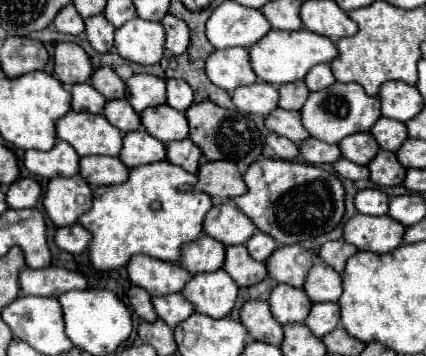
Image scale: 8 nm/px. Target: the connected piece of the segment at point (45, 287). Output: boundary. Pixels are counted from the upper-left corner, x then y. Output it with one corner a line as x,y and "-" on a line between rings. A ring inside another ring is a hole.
27,267
19,275
19,283
25,295
41,297
59,297
61,293
87,287
87,279
81,273
67,271
63,267
43,267
43,269

